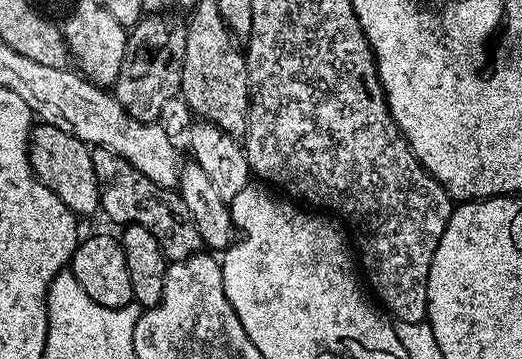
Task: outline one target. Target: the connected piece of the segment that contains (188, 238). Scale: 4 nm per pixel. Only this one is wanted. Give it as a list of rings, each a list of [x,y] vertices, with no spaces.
[[[99,147],[92,149],[92,162],[96,168],[96,178],[100,188],[100,209],[120,227],[125,225],[141,225],[158,239],[165,258],[169,262],[181,261],[187,257],[195,257],[201,252],[200,232],[180,198],[179,192],[163,189],[156,185],[142,171],[135,169],[124,157]]]

